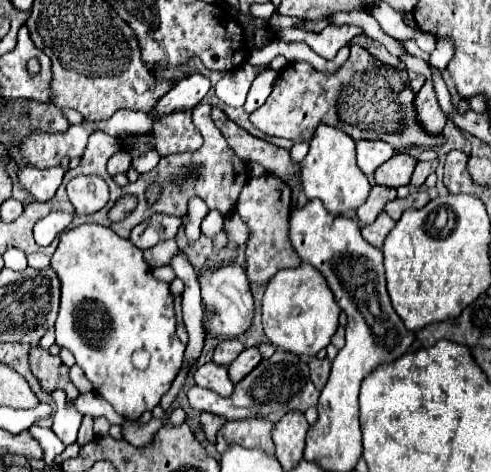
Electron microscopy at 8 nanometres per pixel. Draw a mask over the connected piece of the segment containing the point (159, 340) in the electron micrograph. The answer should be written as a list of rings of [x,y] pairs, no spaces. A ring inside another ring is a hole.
[[[81,224],[63,232],[51,258],[51,268],[61,282],[61,306],[55,322],[57,344],[73,352],[75,362],[91,380],[95,392],[103,396],[117,414],[137,420],[145,410],[153,410],[175,380],[186,349],[175,334],[175,308],[169,284],[153,278],[151,268],[143,260],[143,252],[133,246],[133,242],[117,236],[111,228],[101,224]],[[135,350],[149,352],[151,360],[145,370],[133,366],[131,354]]]

